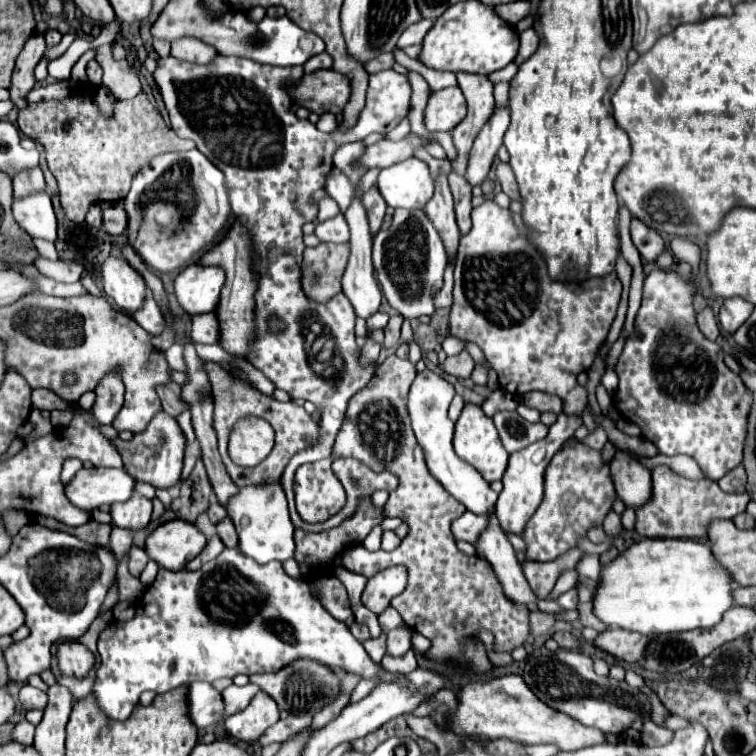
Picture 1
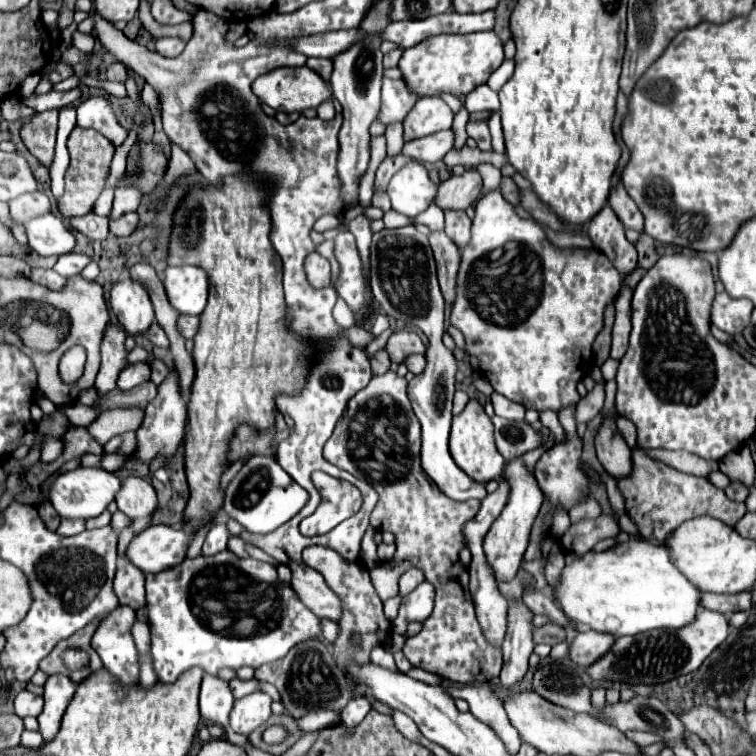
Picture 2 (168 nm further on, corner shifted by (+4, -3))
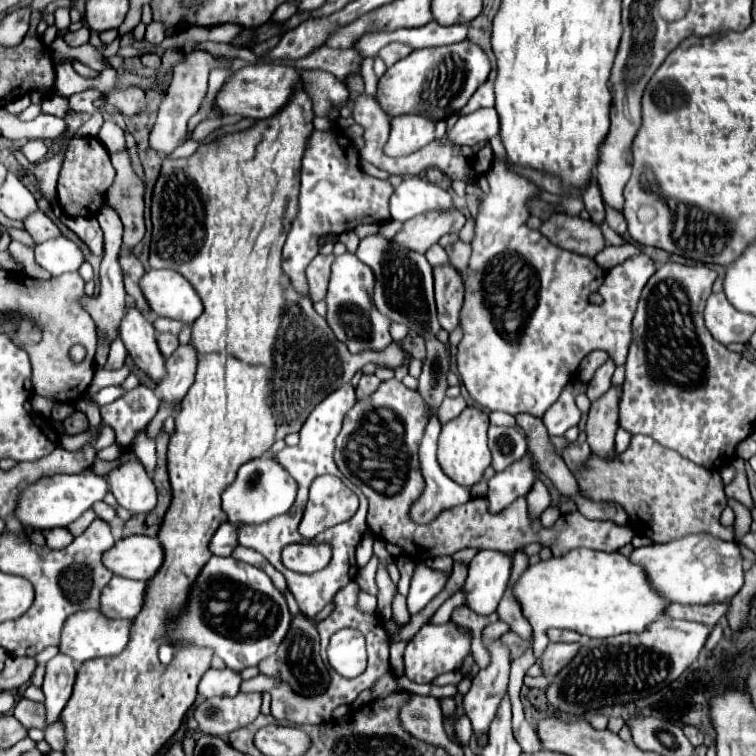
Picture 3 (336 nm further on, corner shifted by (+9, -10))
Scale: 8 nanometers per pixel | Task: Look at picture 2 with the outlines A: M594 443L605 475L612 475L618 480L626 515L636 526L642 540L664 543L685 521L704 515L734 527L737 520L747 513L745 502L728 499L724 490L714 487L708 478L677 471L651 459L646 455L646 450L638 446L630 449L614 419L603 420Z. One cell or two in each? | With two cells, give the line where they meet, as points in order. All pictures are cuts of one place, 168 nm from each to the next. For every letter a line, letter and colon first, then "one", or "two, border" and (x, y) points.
A: two, border (632, 449), (632, 471), (628, 476), (621, 477), (618, 480)

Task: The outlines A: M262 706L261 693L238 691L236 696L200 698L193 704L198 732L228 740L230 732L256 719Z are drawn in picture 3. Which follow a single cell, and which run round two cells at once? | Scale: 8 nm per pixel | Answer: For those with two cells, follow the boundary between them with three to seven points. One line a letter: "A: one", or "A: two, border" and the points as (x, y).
A: one

